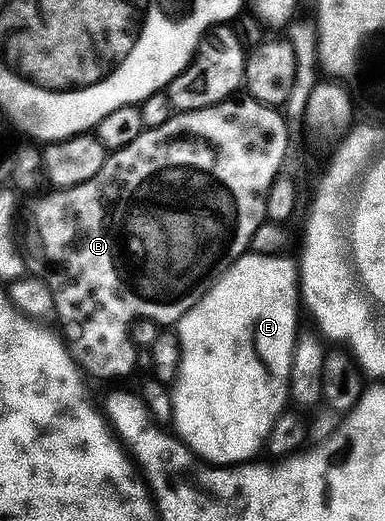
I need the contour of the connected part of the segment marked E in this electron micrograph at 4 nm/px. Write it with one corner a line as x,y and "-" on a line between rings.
244,256
241,260
237,260
229,268
229,272
225,272
225,276
221,276
221,280
217,280
217,284
205,296
205,300
201,300
201,304
197,304
197,308
190,310
177,324
177,337
183,355
181,356
181,372
173,383
172,390
175,391
171,394
171,418
175,421
173,430
179,441
185,443
196,458
212,467
241,466
258,459
264,453
269,440
269,432
273,432
273,424
277,424
277,420
288,409
291,397
291,365
295,355
295,341
299,339
301,333
295,309
300,309
301,295
300,267
294,257
293,259
287,257
256,257
253,260
255,262
250,262
251,258

